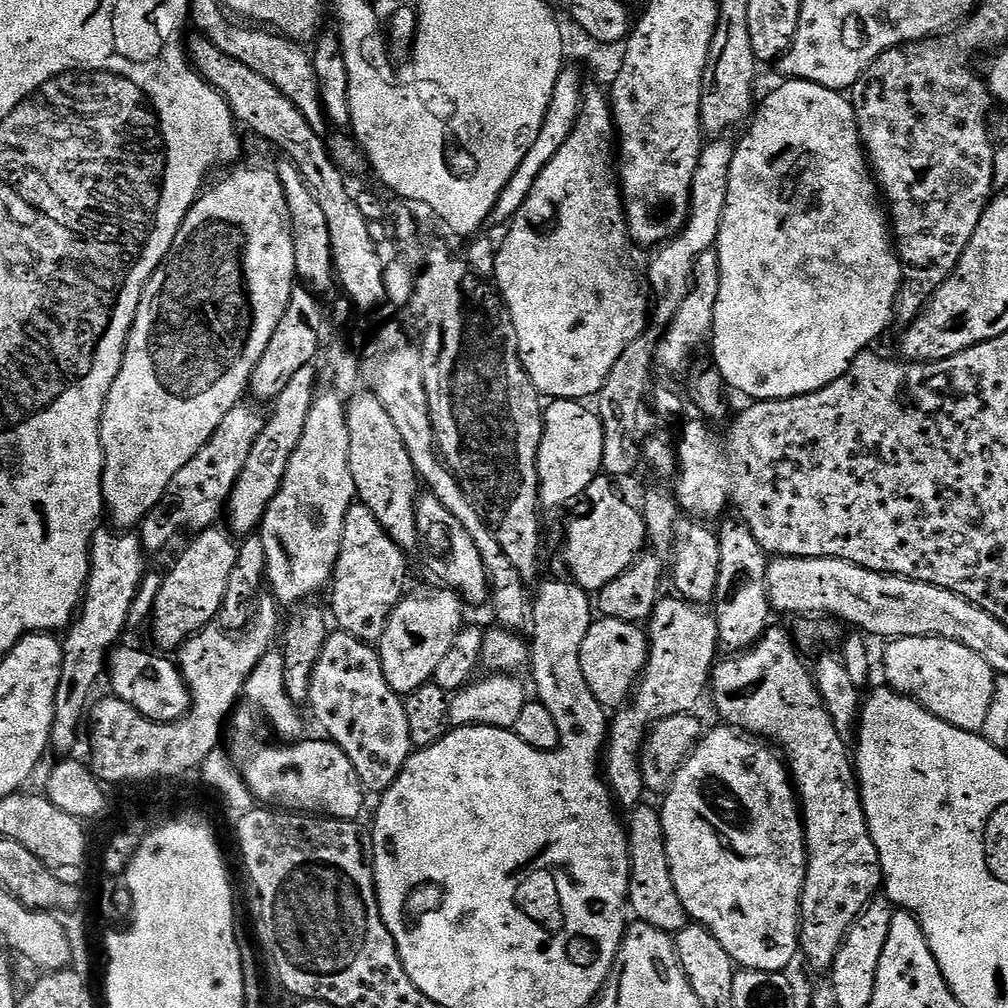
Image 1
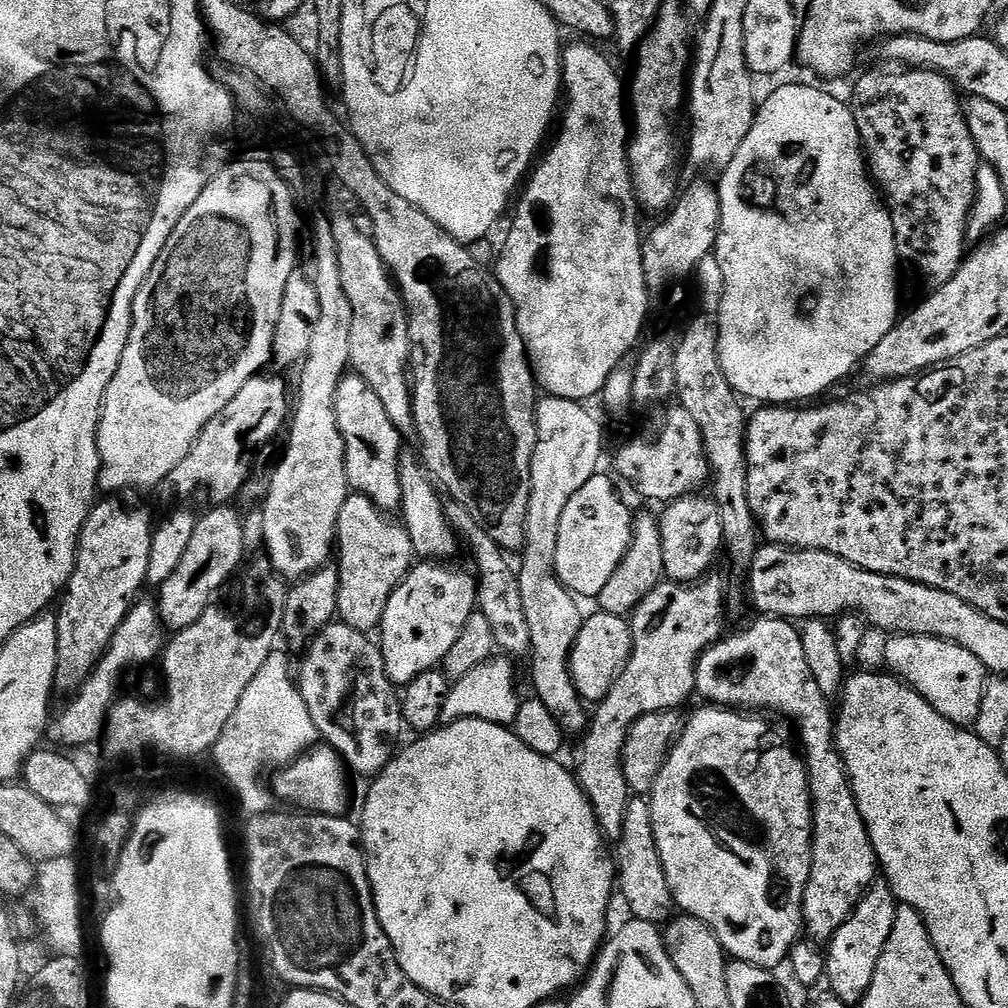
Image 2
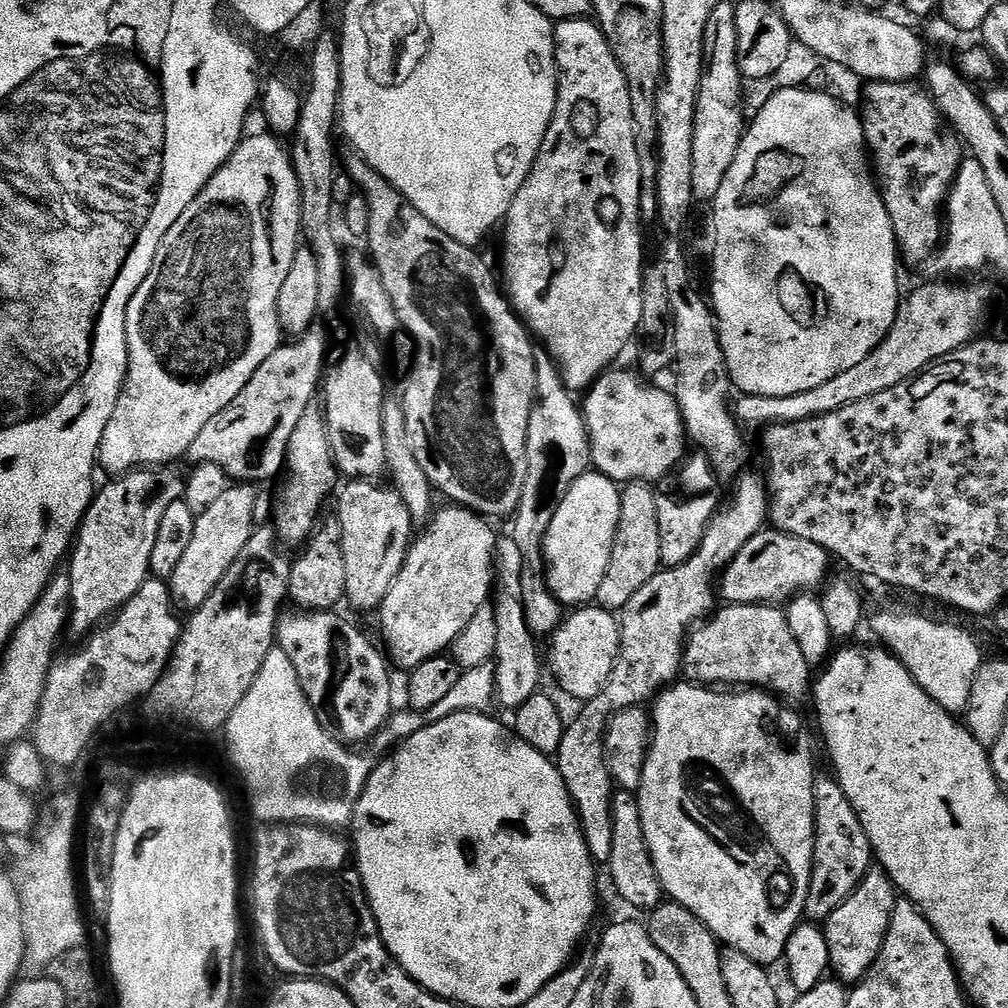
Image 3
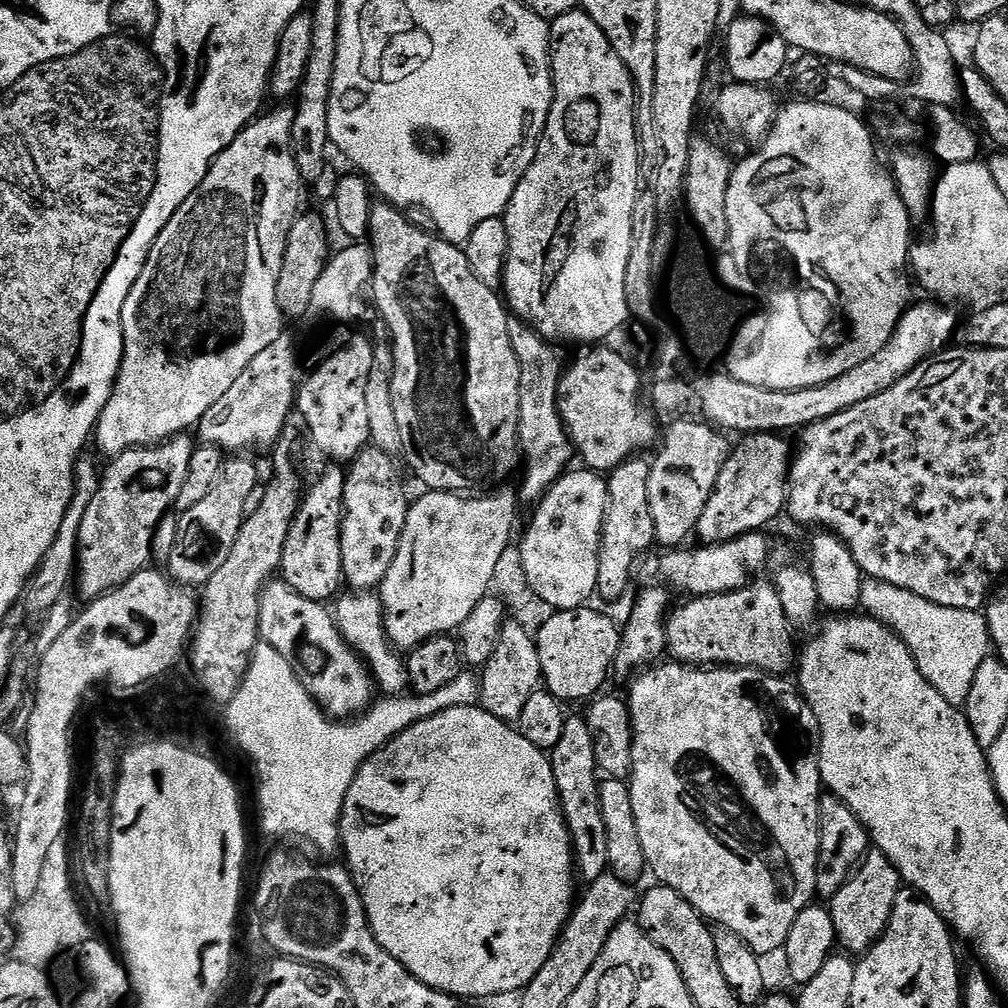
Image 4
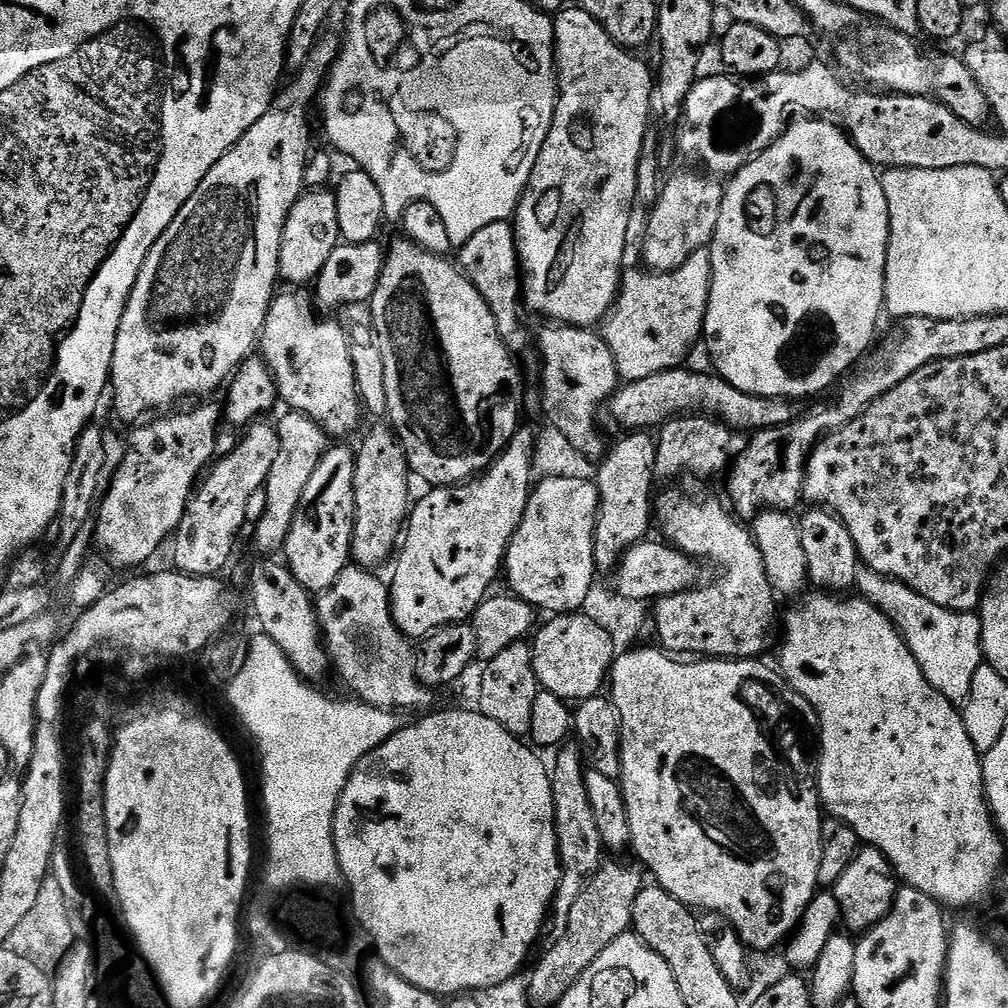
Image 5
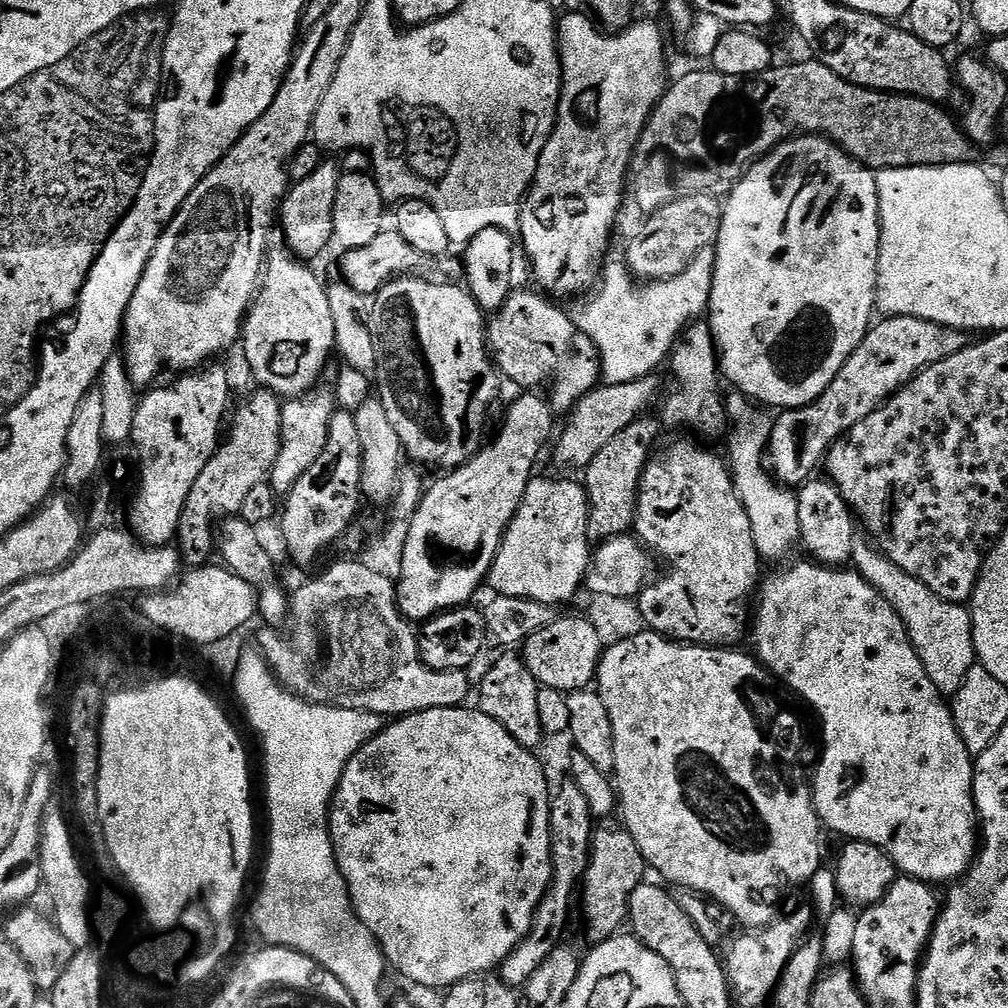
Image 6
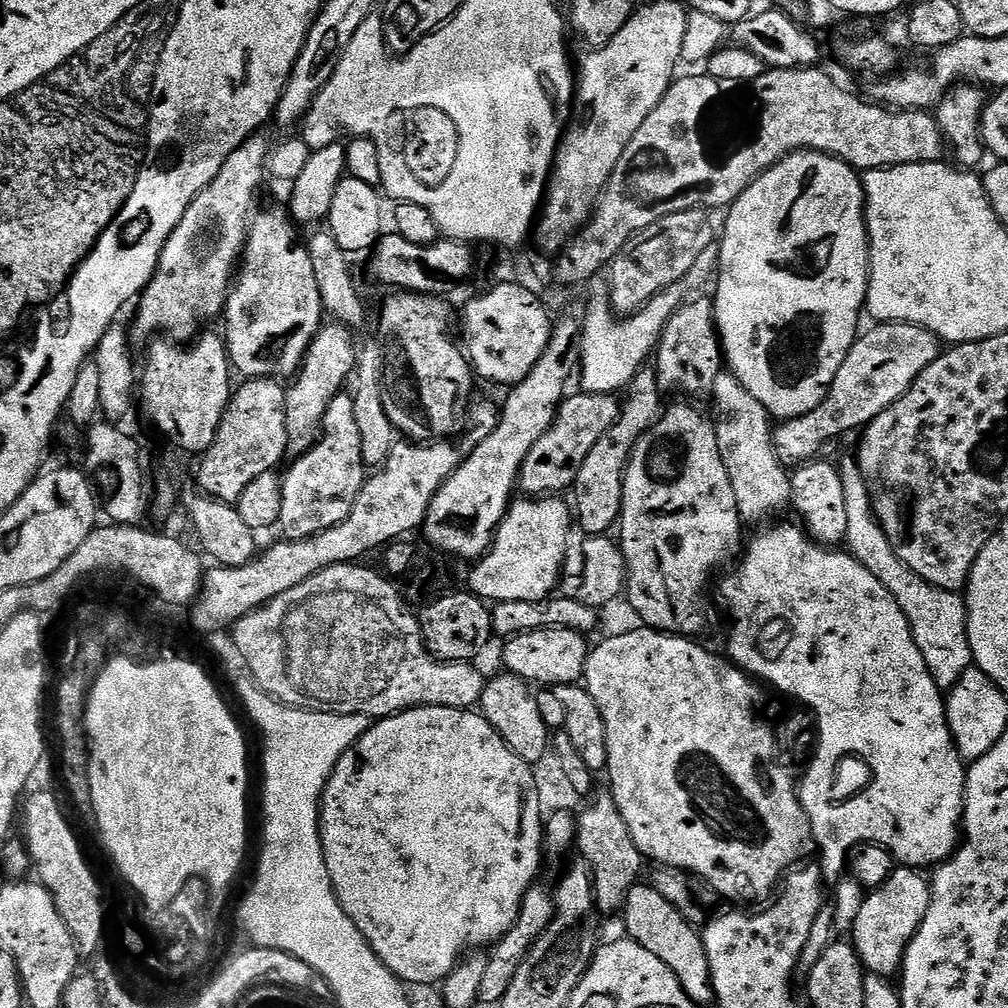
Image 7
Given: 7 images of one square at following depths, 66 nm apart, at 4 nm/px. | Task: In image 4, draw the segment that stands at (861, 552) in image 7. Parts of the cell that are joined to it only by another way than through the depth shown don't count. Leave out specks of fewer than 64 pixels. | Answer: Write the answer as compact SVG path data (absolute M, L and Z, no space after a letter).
M871 578L865 579L862 586L860 608L873 620L882 622L910 650L922 678L946 698L946 702L963 706L970 698L970 686L974 686L974 674L978 674L978 666L989 659L992 648L992 635L988 629L988 618L980 610L954 610L946 606L938 606L926 598L918 598L918 594L910 594L910 590L902 590L898 586L890 586L890 582L882 582Z

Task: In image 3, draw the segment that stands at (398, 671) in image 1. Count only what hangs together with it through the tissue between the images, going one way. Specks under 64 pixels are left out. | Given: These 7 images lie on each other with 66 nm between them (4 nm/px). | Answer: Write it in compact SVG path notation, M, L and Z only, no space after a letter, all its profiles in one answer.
M447 507L441 512L440 509L433 511L423 525L424 533L421 536L419 533L411 541L402 570L398 570L394 586L390 586L378 609L380 628L388 643L387 655L395 667L397 664L403 670L411 670L430 658L447 653L458 634L462 634L462 629L470 623L470 618L474 618L475 612L490 600L488 583L492 580L492 559L496 556L496 532L491 528L493 525L468 508Z

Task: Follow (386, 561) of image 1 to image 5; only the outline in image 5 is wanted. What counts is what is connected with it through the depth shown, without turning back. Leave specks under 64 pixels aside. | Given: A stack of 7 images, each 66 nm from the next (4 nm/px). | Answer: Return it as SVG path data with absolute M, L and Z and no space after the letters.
M376 422L372 429L360 440L360 448L355 449L356 473L354 474L354 534L352 535L352 560L359 567L369 570L379 569L379 564L391 557L397 551L398 541L406 528L406 521L410 515L410 500L408 504L408 480L410 469L408 459L402 450L400 440L391 427L384 422Z

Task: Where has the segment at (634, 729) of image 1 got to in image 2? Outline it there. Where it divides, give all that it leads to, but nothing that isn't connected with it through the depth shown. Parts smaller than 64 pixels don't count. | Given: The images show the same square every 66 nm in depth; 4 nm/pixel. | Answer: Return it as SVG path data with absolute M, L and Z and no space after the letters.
M716 570L709 571L707 574L700 577L694 586L681 586L675 582L662 582L654 590L650 590L650 594L646 594L646 598L642 598L642 602L633 610L630 623L632 625L632 656L626 662L624 669L618 674L618 678L612 684L610 690L606 694L604 700L599 701L595 705L596 713L591 713L590 723L587 725L588 733L584 736L584 741L576 748L576 768L574 767L574 775L576 781L579 782L580 788L586 794L586 798L590 802L590 806L596 815L596 821L600 824L600 829L604 832L605 837L609 841L619 841L622 834L622 822L626 822L626 818L630 814L628 808L628 799L634 796L631 788L626 782L626 774L622 770L622 750L626 746L626 738L630 734L630 730L634 726L634 722L638 722L638 718L642 718L646 714L654 714L655 712L671 712L673 710L683 709L683 704L687 702L696 692L696 663L700 660L700 655L708 649L711 644L716 643L725 635L726 627L724 628L724 580L716 573Z

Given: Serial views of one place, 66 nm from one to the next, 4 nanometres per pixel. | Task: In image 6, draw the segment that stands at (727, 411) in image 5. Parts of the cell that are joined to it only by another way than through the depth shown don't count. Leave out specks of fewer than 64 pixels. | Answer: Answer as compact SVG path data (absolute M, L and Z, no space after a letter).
M649 375L636 381L624 382L622 385L604 382L588 392L567 417L569 420L564 433L555 437L557 462L564 468L587 468L598 450L602 450L602 446L610 442L610 438L615 438L622 430L626 430L626 426L630 426L647 413L644 411L655 402L656 395L660 392L660 384L656 379L655 375Z

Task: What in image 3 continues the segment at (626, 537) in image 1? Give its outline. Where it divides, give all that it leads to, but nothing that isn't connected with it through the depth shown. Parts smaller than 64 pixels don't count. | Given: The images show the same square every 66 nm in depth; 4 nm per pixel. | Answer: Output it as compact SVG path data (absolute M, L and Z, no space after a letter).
M589 470L569 486L553 508L550 530L546 530L544 539L544 579L561 606L588 606L595 601L618 534L620 494L615 480Z

